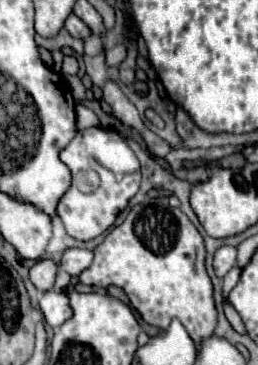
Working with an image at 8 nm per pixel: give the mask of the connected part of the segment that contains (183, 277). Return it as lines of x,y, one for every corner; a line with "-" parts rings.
156,197
148,203
134,205
126,219
104,237
94,249
92,265
80,273
80,283
122,287
146,323
164,331
166,325
178,317
198,345
198,341
210,337
216,327
212,283
204,267
204,257
202,235
190,219
180,209
170,207
166,197

